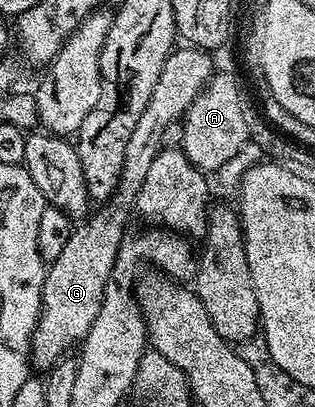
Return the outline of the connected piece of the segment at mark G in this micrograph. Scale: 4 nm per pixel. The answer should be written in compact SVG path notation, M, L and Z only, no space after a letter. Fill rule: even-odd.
M177 47L170 53L167 63L163 63L163 71L159 71L159 83L155 83L155 91L151 91L151 99L147 107L143 107L143 115L139 115L131 131L131 140L127 142L127 152L123 155L123 171L115 191L109 196L108 202L98 208L101 210L97 214L94 212L74 228L67 244L63 246L63 255L59 255L59 259L48 266L41 292L41 318L37 320L35 331L29 339L29 359L34 370L52 369L56 361L70 352L72 345L73 348L80 346L87 331L91 331L91 323L95 323L95 315L99 315L99 307L103 303L105 284L113 270L113 260L117 258L121 242L127 236L125 224L134 216L139 187L143 187L143 179L147 179L151 159L155 159L155 155L162 150L163 127L184 118L191 103L213 76L215 66L209 57L212 56L206 50L196 47Z

